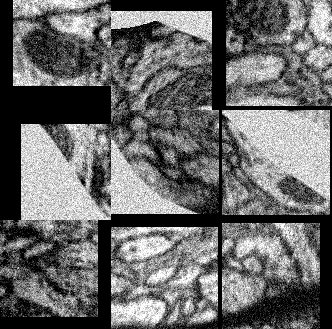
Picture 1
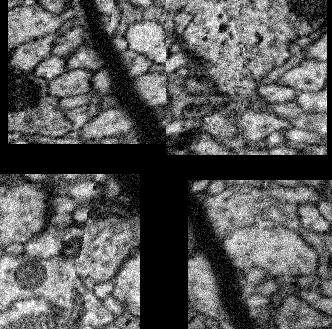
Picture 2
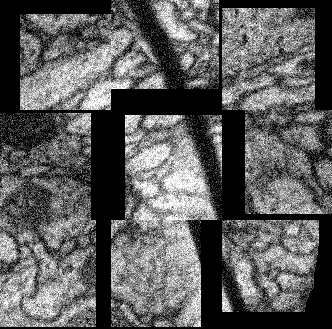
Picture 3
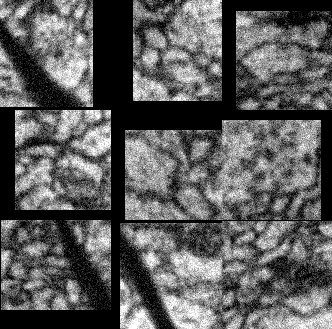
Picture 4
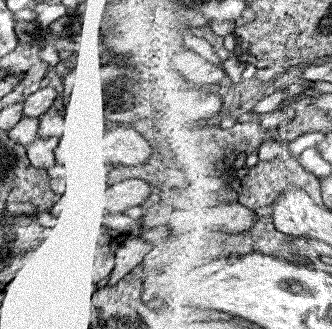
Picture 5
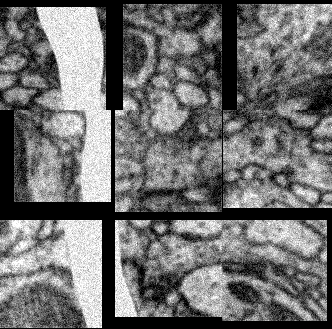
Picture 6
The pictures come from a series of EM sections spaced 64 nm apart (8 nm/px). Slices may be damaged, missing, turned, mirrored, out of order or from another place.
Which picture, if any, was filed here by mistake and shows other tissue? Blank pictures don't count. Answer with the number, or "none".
4

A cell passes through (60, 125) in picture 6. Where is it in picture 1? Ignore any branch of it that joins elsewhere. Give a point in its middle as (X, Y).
(142, 248)

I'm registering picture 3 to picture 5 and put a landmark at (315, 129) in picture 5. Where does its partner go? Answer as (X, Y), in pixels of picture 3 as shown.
(305, 111)

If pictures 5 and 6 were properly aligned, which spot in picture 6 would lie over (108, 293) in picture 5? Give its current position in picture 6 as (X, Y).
(38, 252)

